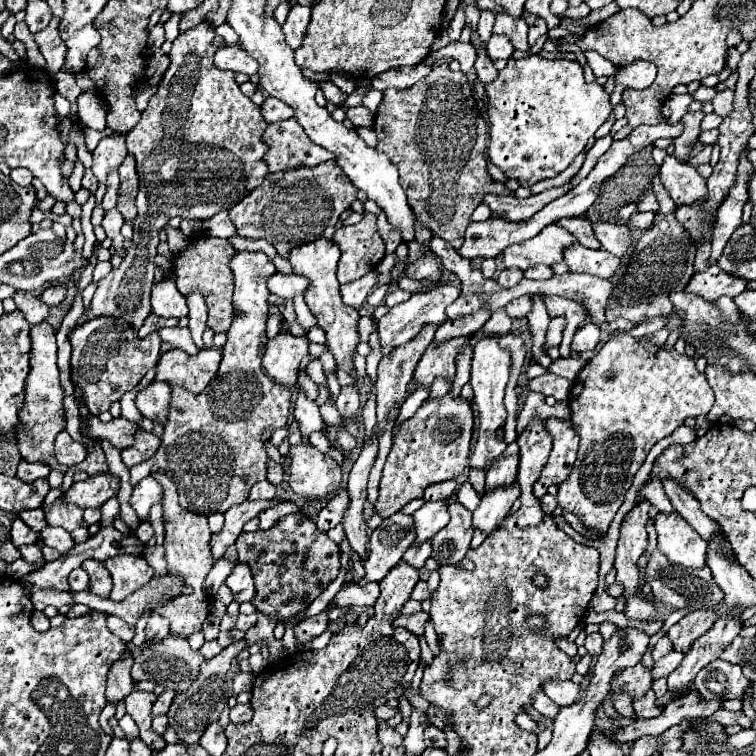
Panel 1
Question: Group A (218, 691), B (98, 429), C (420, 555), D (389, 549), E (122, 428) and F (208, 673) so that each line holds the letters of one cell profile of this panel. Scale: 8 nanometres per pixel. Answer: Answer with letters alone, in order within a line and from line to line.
A F
B E
C
D

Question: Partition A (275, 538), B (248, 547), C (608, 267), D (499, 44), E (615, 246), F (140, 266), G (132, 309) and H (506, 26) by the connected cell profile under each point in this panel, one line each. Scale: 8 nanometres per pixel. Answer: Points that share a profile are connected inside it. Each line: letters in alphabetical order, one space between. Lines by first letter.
A B
C
D
E
F G
H

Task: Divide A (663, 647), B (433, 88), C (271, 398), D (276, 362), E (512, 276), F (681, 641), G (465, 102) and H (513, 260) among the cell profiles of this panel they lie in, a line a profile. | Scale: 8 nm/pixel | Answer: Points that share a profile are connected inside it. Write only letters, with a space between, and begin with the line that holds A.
A
B G
C
D
E
F
H

